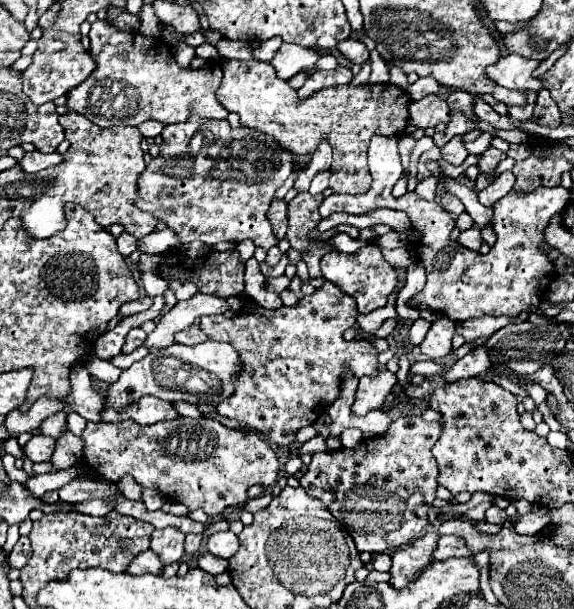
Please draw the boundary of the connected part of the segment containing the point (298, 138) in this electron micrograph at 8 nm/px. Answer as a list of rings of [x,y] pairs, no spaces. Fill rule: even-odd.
[[[224,60],[222,62],[222,86],[218,88],[218,100],[230,112],[236,112],[242,118],[242,126],[260,130],[272,136],[284,150],[294,156],[312,154],[322,140],[328,140],[334,150],[334,162],[330,168],[330,188],[338,194],[366,194],[372,186],[372,176],[366,162],[366,152],[370,138],[374,134],[380,136],[402,136],[410,118],[410,96],[396,84],[366,84],[366,86],[336,86],[322,88],[314,92],[310,98],[300,98],[298,92],[276,76],[276,70],[268,62],[260,60]]]

